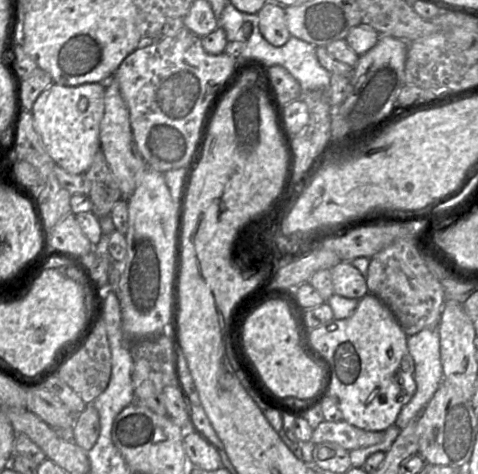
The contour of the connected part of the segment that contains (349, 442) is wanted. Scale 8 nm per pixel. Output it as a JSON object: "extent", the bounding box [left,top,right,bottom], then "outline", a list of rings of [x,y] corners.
{"extent":[311,420,384,451],"outline":[[[345,420],[338,422],[321,422],[313,430],[311,441],[316,445],[322,442],[332,442],[348,451],[368,447],[382,441],[384,432],[367,431],[355,427]]]}

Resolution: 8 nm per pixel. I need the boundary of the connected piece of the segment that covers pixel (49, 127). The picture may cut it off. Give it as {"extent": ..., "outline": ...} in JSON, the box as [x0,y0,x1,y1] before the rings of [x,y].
{"extent":[31,83,104,174],"outline":[[[52,83],[36,99],[31,114],[33,127],[50,157],[70,174],[84,174],[100,150],[100,123],[104,115],[104,83],[85,83],[79,86],[62,86]]]}

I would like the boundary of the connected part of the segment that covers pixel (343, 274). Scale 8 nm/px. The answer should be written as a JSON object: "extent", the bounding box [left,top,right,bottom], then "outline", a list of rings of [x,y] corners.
{"extent":[331,262,369,300],"outline":[[[340,262],[331,269],[334,294],[361,300],[369,291],[366,278],[351,262]]]}

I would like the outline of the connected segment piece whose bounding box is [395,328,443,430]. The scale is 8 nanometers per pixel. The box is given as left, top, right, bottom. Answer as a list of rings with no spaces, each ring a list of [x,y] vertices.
[[[425,328],[409,336],[407,347],[414,360],[416,391],[396,419],[401,430],[418,417],[443,382],[439,328]]]

